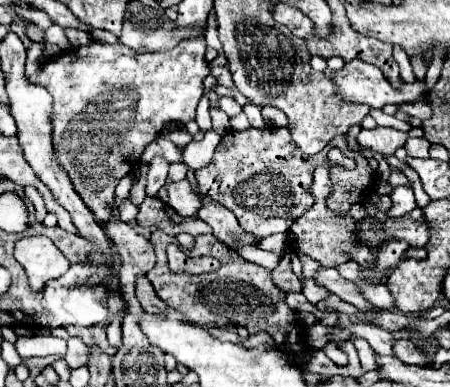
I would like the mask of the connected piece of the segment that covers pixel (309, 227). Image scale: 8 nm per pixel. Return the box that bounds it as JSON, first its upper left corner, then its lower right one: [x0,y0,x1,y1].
[289,203,373,267]

